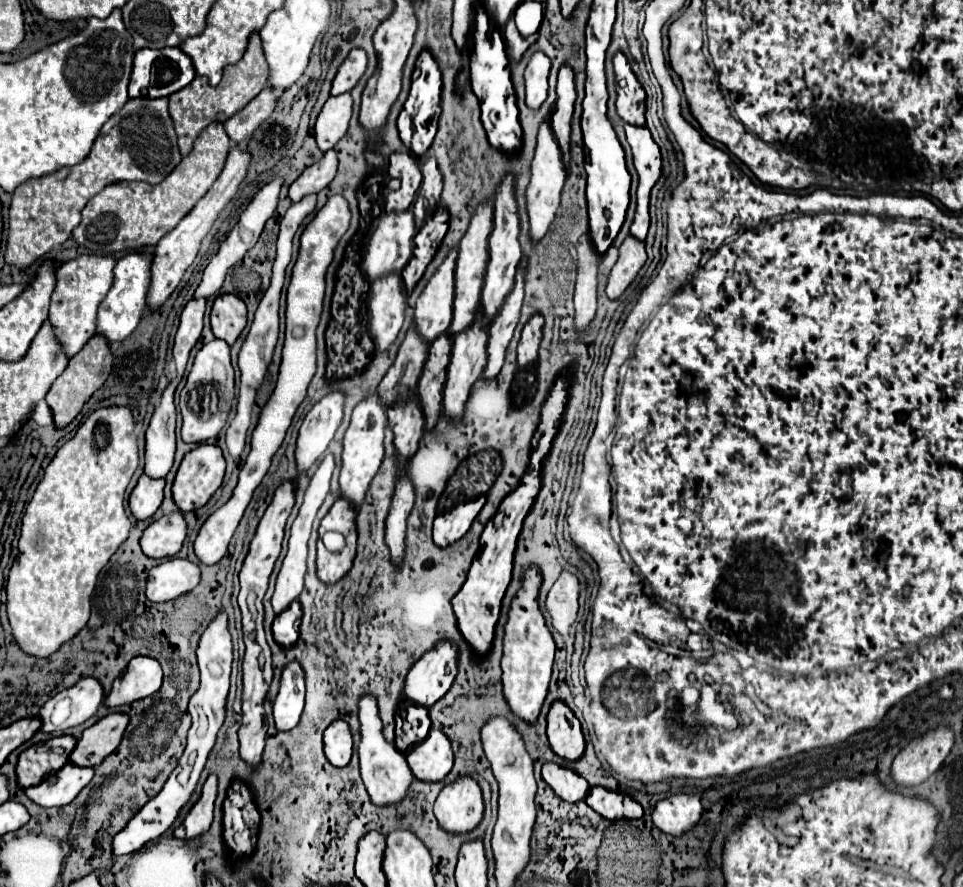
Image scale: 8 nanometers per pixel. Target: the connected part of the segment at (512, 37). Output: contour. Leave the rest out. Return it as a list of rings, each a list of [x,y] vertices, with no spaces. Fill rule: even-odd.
[[[511,20],[511,22],[505,26],[505,30],[503,30],[503,38],[505,38],[505,42],[507,42],[507,52],[509,52],[509,58],[511,58],[513,62],[519,62],[519,60],[523,58],[523,54],[527,52],[527,48],[529,48],[531,44],[535,44],[537,34],[523,38],[523,36],[519,34],[519,30],[517,30],[515,22]]]

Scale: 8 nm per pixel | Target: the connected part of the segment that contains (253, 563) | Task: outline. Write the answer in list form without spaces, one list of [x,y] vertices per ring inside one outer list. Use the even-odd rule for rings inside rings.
[[[283,482],[273,496],[273,502],[265,510],[257,532],[251,540],[249,554],[243,562],[243,568],[239,572],[239,582],[241,582],[241,592],[239,592],[239,608],[243,614],[243,640],[245,640],[245,656],[243,656],[243,722],[239,728],[239,742],[241,742],[241,758],[245,764],[251,768],[261,766],[263,758],[263,748],[265,748],[265,736],[267,736],[267,724],[265,724],[265,710],[263,702],[269,690],[269,684],[273,680],[273,666],[271,666],[271,650],[265,640],[263,632],[263,596],[267,592],[269,576],[273,572],[275,560],[279,558],[281,552],[281,542],[283,542],[283,528],[285,522],[291,514],[291,508],[295,504],[295,492],[291,482]]]

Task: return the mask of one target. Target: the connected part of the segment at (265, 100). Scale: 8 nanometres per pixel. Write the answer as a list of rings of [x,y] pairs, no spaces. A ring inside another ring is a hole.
[[[265,86],[261,90],[261,94],[257,94],[257,98],[251,100],[249,106],[245,106],[239,114],[225,120],[223,124],[225,124],[225,130],[227,130],[229,138],[235,144],[245,142],[245,138],[251,136],[255,132],[255,128],[271,116],[271,112],[277,106],[279,94],[281,94],[281,90],[273,90],[271,86]]]

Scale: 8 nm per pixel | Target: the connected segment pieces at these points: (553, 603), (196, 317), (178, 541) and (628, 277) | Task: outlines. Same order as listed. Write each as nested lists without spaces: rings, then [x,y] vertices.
[[[561,572],[561,576],[553,584],[545,600],[547,612],[551,614],[553,628],[561,636],[569,634],[569,628],[577,618],[577,598],[579,598],[577,576],[573,576],[571,572]]]
[[[191,300],[185,306],[185,310],[181,312],[181,324],[179,324],[179,330],[175,336],[175,346],[173,346],[173,358],[177,364],[177,378],[179,380],[183,378],[189,352],[201,336],[203,314],[205,314],[205,300]]]
[[[175,510],[145,528],[141,536],[141,548],[149,558],[171,558],[181,550],[185,536],[185,516],[181,510]]]
[[[625,238],[625,242],[619,248],[619,260],[613,266],[611,274],[609,274],[609,282],[607,282],[607,296],[611,300],[619,298],[625,288],[635,280],[637,272],[641,270],[641,266],[645,264],[647,254],[645,254],[645,244],[639,242],[637,238]]]

